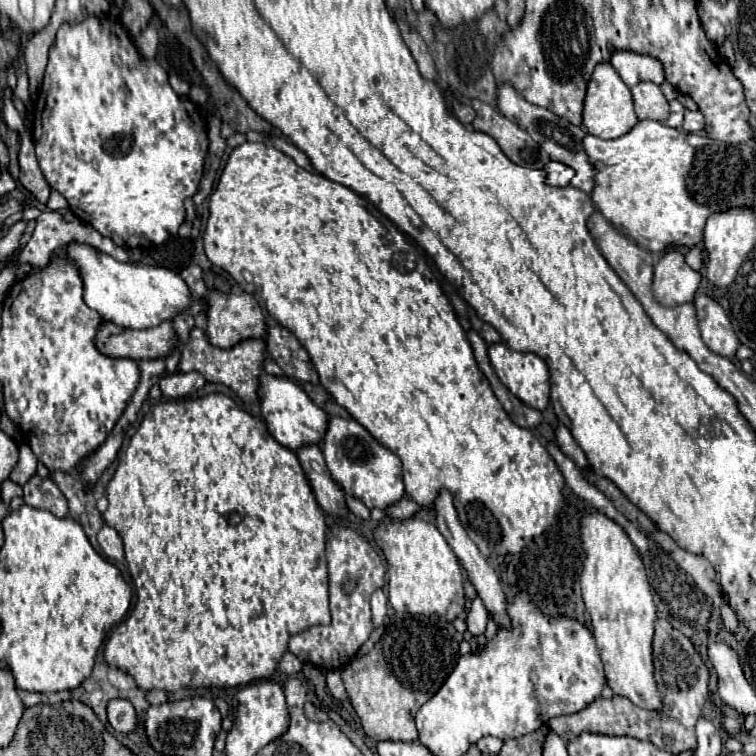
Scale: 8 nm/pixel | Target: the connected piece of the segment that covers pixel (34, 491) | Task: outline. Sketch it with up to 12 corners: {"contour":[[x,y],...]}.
{"contour":[[36,474],[24,488],[28,506],[60,518],[68,502],[52,480]]}

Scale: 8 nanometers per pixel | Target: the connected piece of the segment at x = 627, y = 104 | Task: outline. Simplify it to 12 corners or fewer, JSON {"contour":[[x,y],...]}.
{"contour":[[598,64],[584,100],[584,128],[620,138],[636,126],[630,88]]}

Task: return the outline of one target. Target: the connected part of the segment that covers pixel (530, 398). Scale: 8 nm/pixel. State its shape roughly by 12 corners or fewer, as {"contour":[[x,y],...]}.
{"contour":[[504,342],[488,346],[500,382],[530,408],[550,400],[548,366]]}

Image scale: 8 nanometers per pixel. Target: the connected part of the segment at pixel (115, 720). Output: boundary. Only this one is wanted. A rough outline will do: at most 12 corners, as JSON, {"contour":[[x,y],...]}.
{"contour":[[130,700],[108,702],[108,722],[116,732],[136,728],[136,712]]}

